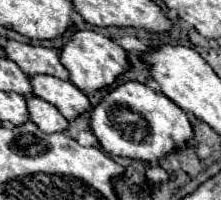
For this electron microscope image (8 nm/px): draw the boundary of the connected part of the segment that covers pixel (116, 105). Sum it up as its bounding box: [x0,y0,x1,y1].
[89,80,193,162]

